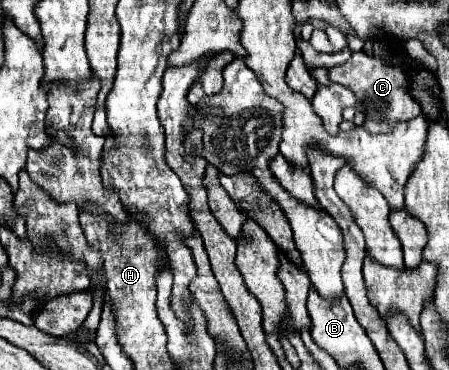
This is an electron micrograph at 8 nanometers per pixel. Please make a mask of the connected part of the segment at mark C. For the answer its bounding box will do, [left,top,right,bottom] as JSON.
[330,53,422,133]

